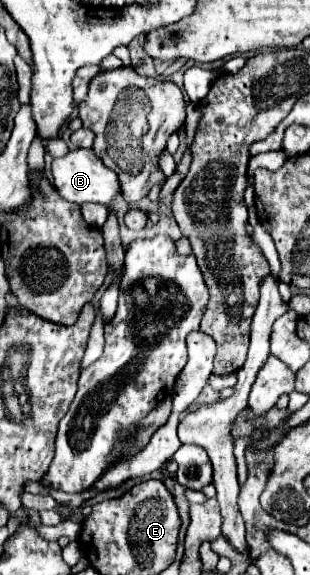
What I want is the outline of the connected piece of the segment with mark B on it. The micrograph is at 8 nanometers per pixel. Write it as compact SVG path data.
M73 149L63 157L53 159L53 187L55 191L65 197L69 203L75 205L85 205L85 203L103 203L109 205L119 193L119 181L117 181L117 173L107 169L103 165L103 161L93 153L93 149Z

